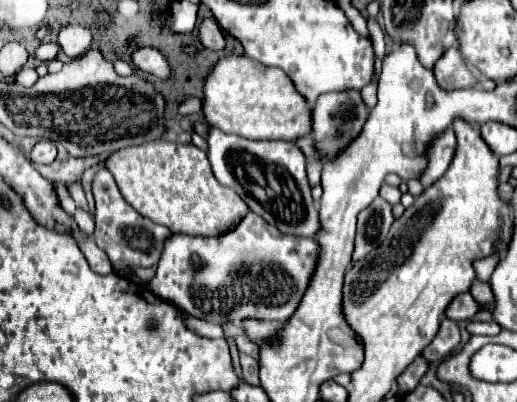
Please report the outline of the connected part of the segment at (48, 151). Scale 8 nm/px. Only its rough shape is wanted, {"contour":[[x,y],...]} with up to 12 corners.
{"contour":[[39,142],[31,158],[41,164],[53,162],[57,148],[51,142]]}

